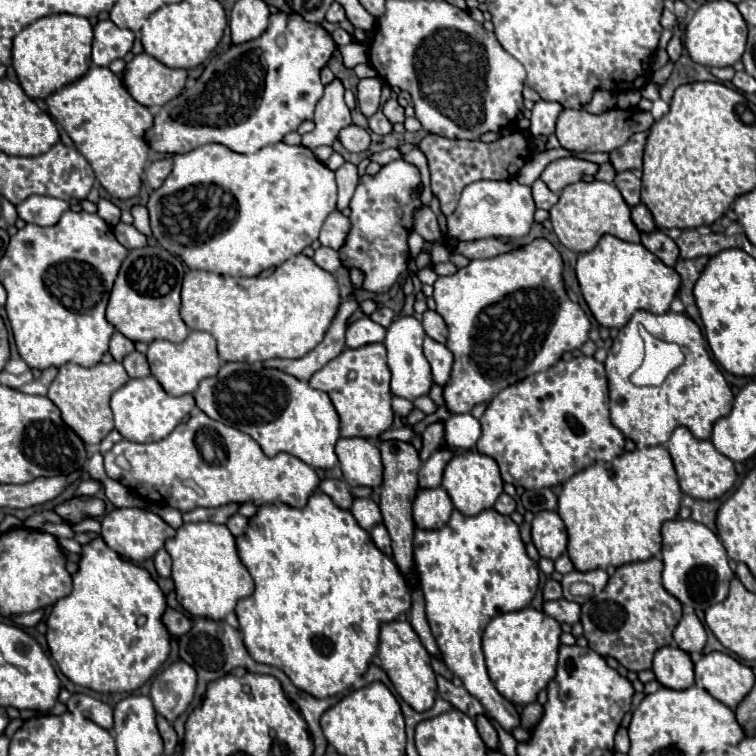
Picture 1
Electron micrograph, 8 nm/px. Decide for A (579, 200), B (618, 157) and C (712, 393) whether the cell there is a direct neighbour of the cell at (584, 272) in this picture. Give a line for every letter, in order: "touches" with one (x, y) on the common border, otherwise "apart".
A: touches (611, 235)
B: apart
C: touches (647, 311)

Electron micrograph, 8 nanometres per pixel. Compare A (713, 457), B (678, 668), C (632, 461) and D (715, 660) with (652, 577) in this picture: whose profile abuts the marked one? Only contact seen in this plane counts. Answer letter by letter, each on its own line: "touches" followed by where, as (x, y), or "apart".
A: apart
B: touches (657, 650)
C: touches (636, 561)
D: apart

